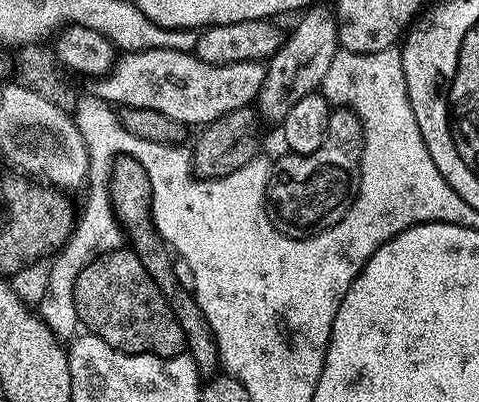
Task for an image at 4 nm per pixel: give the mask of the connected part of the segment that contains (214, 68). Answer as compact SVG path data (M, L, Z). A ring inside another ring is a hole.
M143 47L119 54L111 70L106 75L93 80L92 95L93 98L103 99L104 102L118 109L123 107L156 109L156 113L164 113L164 117L172 117L172 121L183 124L187 128L201 129L207 123L224 117L224 113L232 113L232 109L251 106L257 100L261 85L264 83L265 71L266 63L257 59L228 65L212 65L200 61L197 55L188 51Z

